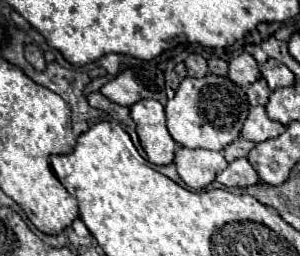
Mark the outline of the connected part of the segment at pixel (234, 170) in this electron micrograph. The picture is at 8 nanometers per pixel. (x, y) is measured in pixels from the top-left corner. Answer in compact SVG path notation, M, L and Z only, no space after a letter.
M237 159L217 175L217 181L225 187L249 187L259 181L259 175L247 159Z

